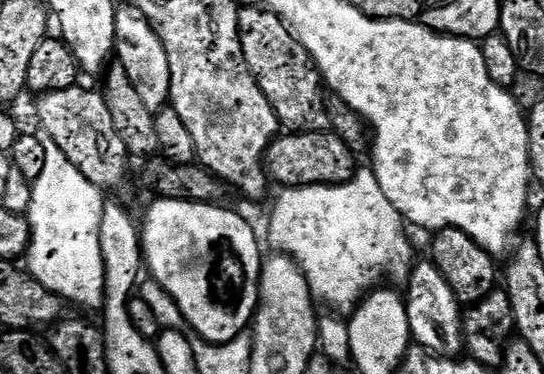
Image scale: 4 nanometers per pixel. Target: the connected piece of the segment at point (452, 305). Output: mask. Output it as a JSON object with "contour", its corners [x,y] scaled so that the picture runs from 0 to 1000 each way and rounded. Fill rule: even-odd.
{"contour":[[[792,695],[768,698],[748,746],[750,765],[752,786],[743,789],[743,802],[757,912],[772,933],[790,936],[813,957],[840,957],[855,920],[855,898],[847,890],[851,821],[829,781],[829,759],[814,749],[814,727],[807,727]]]}

